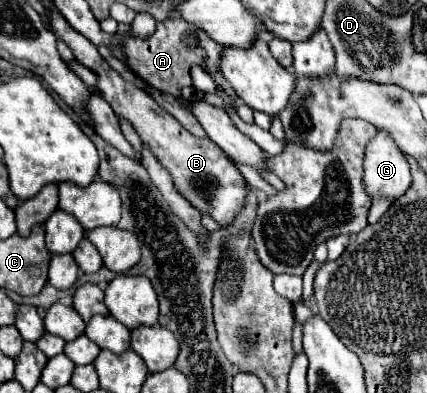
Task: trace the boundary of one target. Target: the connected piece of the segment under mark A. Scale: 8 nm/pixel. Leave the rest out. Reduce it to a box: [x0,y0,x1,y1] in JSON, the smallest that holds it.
[115,16,237,108]

